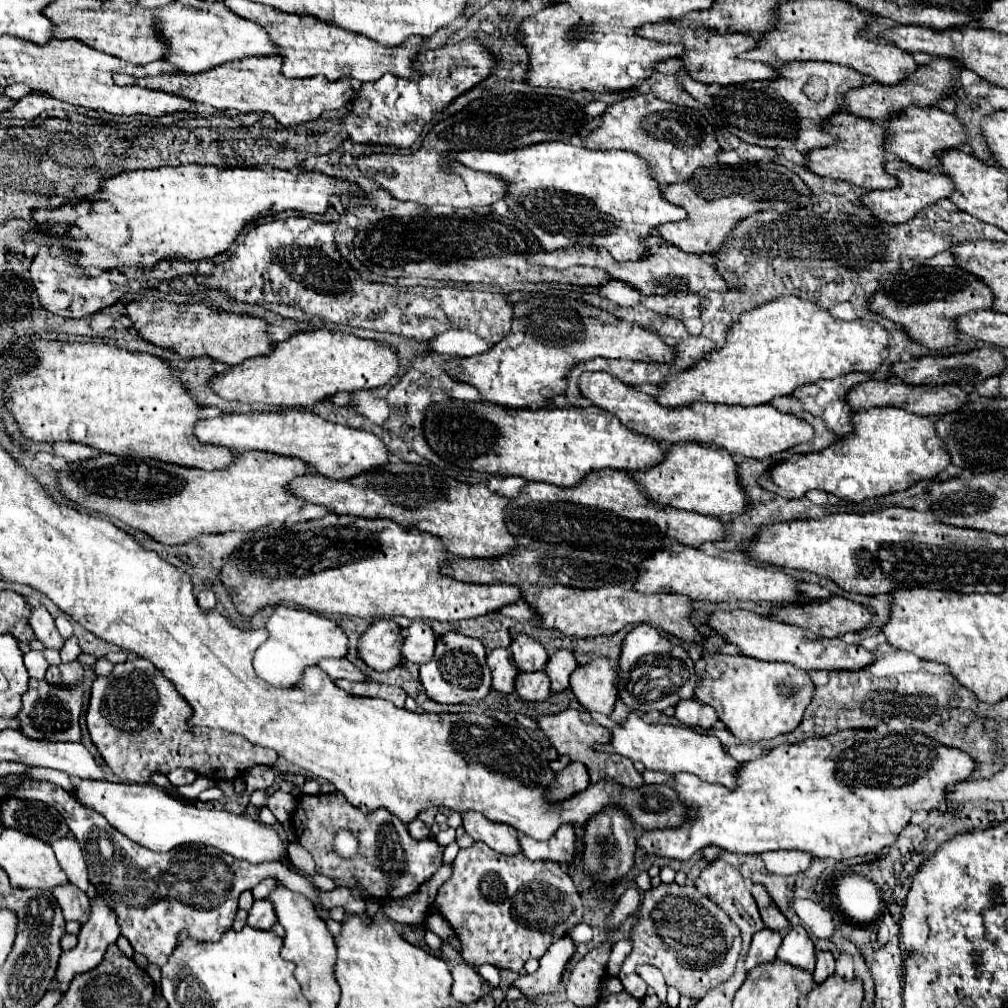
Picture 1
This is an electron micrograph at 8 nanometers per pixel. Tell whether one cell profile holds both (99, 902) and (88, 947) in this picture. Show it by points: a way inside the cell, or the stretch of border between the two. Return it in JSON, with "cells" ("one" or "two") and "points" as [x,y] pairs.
{"cells":"one","points":[[96,930]]}

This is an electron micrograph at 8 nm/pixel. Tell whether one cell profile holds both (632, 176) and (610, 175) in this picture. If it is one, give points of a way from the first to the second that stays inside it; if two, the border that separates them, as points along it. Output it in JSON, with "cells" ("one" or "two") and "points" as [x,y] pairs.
{"cells":"one","points":[[626,180]]}

